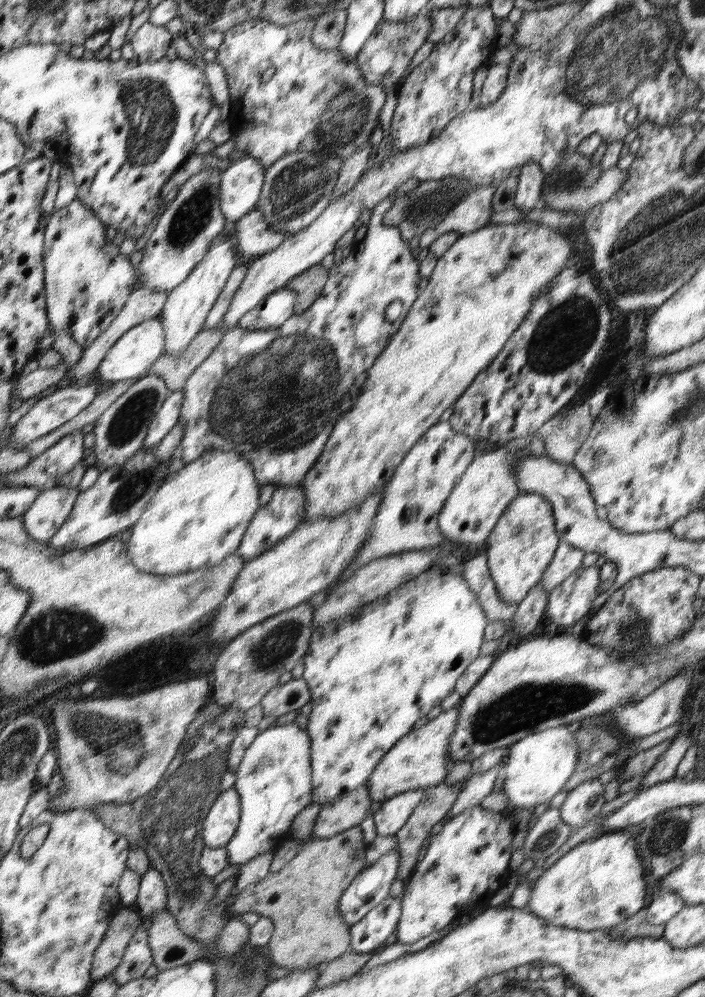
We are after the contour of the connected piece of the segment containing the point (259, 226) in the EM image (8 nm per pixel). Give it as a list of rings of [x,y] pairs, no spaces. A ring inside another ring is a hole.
[[[260,209],[250,211],[242,219],[234,222],[231,231],[237,239],[237,250],[244,256],[254,254],[263,255],[274,251],[291,234],[291,232],[274,232],[264,220],[263,212]]]

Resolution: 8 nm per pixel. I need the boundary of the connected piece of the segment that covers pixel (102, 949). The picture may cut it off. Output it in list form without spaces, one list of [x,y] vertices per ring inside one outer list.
[[[135,904],[122,908],[111,921],[103,942],[95,952],[91,976],[93,981],[110,975],[120,964],[128,943],[141,926],[140,914]]]

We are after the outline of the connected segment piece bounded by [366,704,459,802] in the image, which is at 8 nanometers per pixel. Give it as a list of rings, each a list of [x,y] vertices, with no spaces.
[[[459,704],[452,710],[442,711],[438,717],[427,721],[426,724],[418,729],[412,729],[406,736],[403,736],[394,747],[388,751],[388,756],[383,756],[380,768],[372,773],[372,780],[367,780],[368,790],[372,794],[372,802],[384,802],[396,794],[408,792],[412,789],[430,789],[444,783],[450,774],[449,754],[447,754],[449,738],[458,723]]]

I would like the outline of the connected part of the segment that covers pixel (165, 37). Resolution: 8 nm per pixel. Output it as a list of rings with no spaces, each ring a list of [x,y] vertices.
[[[146,21],[130,40],[135,61],[154,61],[164,58],[172,35],[165,26],[156,26]]]

